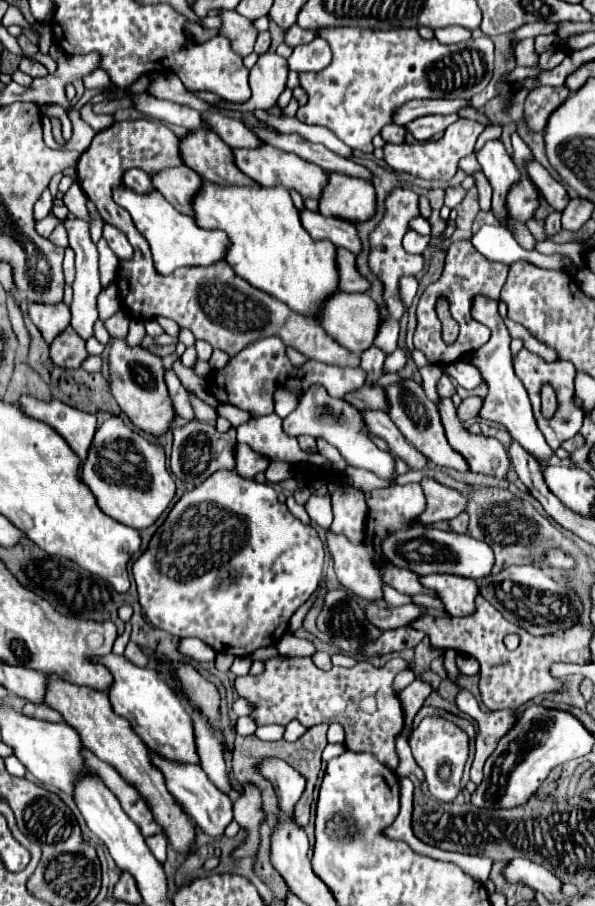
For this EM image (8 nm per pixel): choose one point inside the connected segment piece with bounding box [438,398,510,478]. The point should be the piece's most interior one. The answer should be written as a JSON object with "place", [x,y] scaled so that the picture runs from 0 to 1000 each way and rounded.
{"place":[812,501]}

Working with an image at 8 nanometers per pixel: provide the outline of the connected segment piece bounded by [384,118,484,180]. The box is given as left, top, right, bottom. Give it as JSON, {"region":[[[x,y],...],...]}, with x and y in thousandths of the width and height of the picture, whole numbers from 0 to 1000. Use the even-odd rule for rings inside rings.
{"region":[[[773,130],[770,135],[753,139],[746,150],[726,152],[713,159],[706,159],[706,157],[699,157],[699,159],[649,159],[645,177],[662,190],[682,190],[682,192],[692,192],[692,194],[713,196],[713,199],[756,199],[770,188],[770,177],[776,172],[787,172],[797,168],[800,152],[810,146],[813,146],[810,137]]]}

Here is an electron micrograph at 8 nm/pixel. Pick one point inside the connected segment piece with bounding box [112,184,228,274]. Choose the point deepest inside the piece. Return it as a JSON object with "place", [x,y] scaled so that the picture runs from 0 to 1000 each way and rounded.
{"place":[292,264]}

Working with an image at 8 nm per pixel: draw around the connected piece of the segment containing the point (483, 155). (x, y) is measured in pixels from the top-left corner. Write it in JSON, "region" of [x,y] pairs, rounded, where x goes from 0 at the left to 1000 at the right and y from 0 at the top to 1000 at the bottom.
{"region":[[[840,155],[820,157],[807,168],[800,168],[800,174],[813,188],[813,194],[830,208],[830,219],[827,219],[827,234],[837,241],[844,249],[854,245],[854,230],[850,230],[850,216],[864,203],[871,203],[874,190],[854,168],[847,166]]]}

